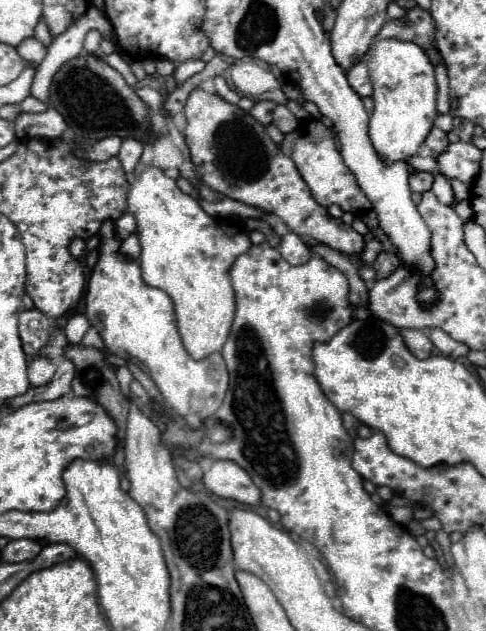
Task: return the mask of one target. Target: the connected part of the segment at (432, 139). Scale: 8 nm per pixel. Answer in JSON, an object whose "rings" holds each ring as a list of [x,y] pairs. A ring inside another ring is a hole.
{"rings":[[[433,128],[425,140],[425,144],[435,152],[435,154],[443,154],[449,146],[449,140],[447,140],[447,134],[439,128]]]}

